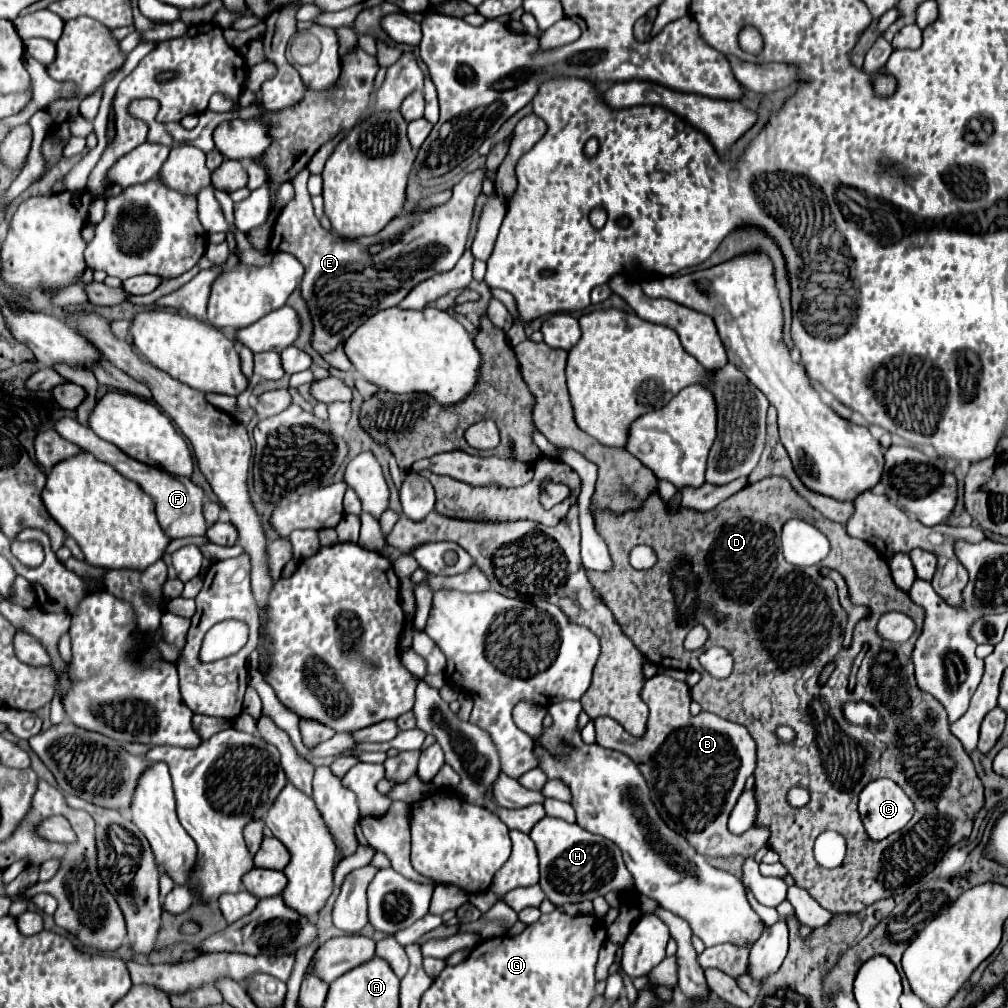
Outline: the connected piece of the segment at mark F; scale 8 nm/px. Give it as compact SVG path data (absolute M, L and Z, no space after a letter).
M62 418L62 420L54 426L54 430L56 430L58 434L62 434L66 440L74 442L76 446L80 446L82 450L94 454L100 462L106 462L106 464L110 464L112 468L116 468L116 472L120 472L124 478L134 480L134 482L154 500L158 522L160 522L162 530L164 530L166 534L170 534L170 538L204 536L204 534L206 534L208 524L206 524L204 514L202 514L204 490L202 490L200 486L196 486L190 478L168 474L166 470L160 470L160 468L156 468L156 466L148 466L148 464L144 464L144 462L138 462L138 460L126 456L122 450L118 450L118 448L112 446L110 442L98 438L90 428L78 424L78 422L72 420L72 418Z

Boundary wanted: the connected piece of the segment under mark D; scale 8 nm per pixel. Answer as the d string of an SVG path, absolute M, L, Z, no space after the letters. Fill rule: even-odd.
M768 476L760 482L748 484L710 512L698 512L690 508L678 508L676 512L670 512L660 492L654 490L638 510L626 510L622 514L608 512L608 518L598 518L596 532L604 538L610 550L612 570L586 570L592 588L600 594L602 602L612 610L622 632L634 642L634 646L646 656L648 662L662 668L700 672L702 678L694 688L690 688L690 698L698 702L702 710L742 724L750 732L758 746L754 768L758 812L754 824L770 830L768 848L778 852L780 862L794 878L796 886L804 888L822 908L830 910L832 914L858 914L878 900L898 896L912 884L918 884L928 872L932 872L948 848L970 836L972 820L984 806L984 786L974 770L970 756L960 746L960 740L950 732L950 722L944 706L932 694L920 690L916 684L912 666L914 640L906 644L888 642L886 646L886 642L876 634L876 618L880 618L880 614L888 610L904 612L916 622L914 638L920 636L924 626L924 608L914 604L908 592L900 590L894 584L890 570L876 548L872 548L864 540L850 538L842 524L824 518L792 488L788 478L784 476ZM790 518L810 520L810 524L814 524L818 530L826 530L826 536L832 544L832 550L826 558L826 568L838 570L844 576L854 606L866 606L870 610L868 618L864 618L856 626L860 632L854 632L854 642L850 648L842 646L842 634L848 622L848 614L838 602L834 580L824 578L820 570L796 568L782 556L780 532L784 522ZM638 544L648 544L658 556L658 562L650 570L634 570L628 562L630 550ZM718 616L722 616L724 622L718 622ZM698 624L702 624L710 632L706 648L722 646L734 658L734 670L728 678L712 678L700 666L698 658L692 658L692 652L684 650L682 642L688 634L688 628ZM864 644L868 644L868 650L858 670L856 688L848 690L852 662ZM830 662L834 662L836 668L830 674L828 682L820 684L818 676ZM848 700L872 702L872 706L880 710L884 726L880 726L880 730L868 730L844 722L840 706ZM782 724L788 724L796 732L796 740L786 748L774 736L776 726ZM876 778L892 778L898 786L902 786L906 796L916 806L912 820L900 832L894 832L880 842L872 840L866 834L856 808L860 790ZM794 786L806 788L810 792L810 802L802 808L794 808L788 804L788 792ZM826 830L842 834L848 844L844 862L832 870L822 868L812 854L814 840Z

